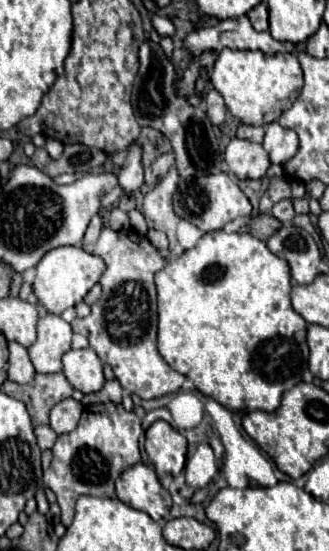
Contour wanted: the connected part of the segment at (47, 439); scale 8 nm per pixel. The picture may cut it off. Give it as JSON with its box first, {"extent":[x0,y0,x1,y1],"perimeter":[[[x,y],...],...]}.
{"extent":[35,426,57,450],"perimeter":[[[37,426],[35,436],[37,436],[37,444],[41,450],[51,450],[57,440],[57,434],[49,426]]]}

